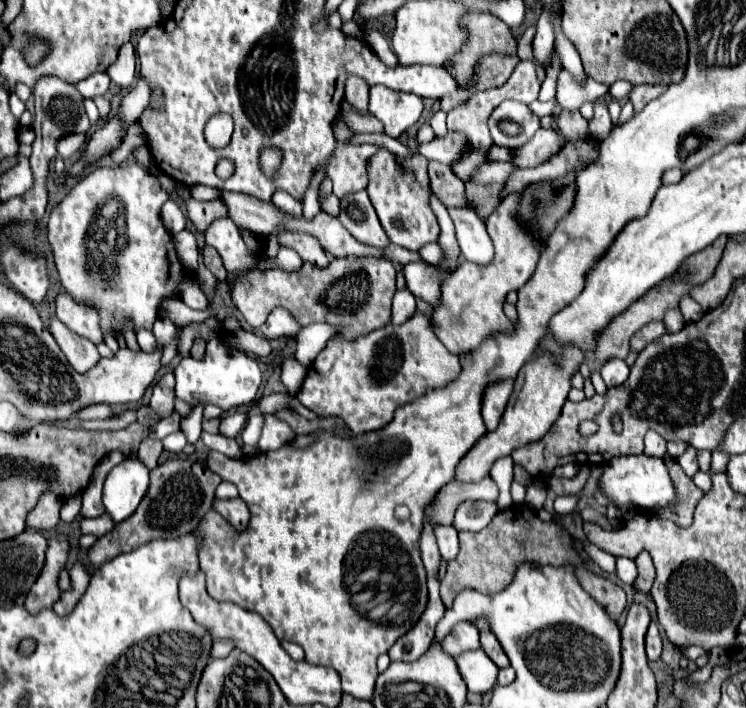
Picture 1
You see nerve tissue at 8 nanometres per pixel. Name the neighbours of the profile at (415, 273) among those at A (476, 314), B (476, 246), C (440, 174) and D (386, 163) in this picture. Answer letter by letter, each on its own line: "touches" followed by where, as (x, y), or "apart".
A: touches (442, 281)
B: touches (454, 232)
C: touches (439, 199)
D: touches (436, 216)

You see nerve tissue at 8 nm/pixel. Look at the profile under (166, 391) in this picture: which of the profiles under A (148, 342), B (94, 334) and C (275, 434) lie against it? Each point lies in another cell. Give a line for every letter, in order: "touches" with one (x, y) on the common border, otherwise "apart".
A: apart
B: apart
C: apart

